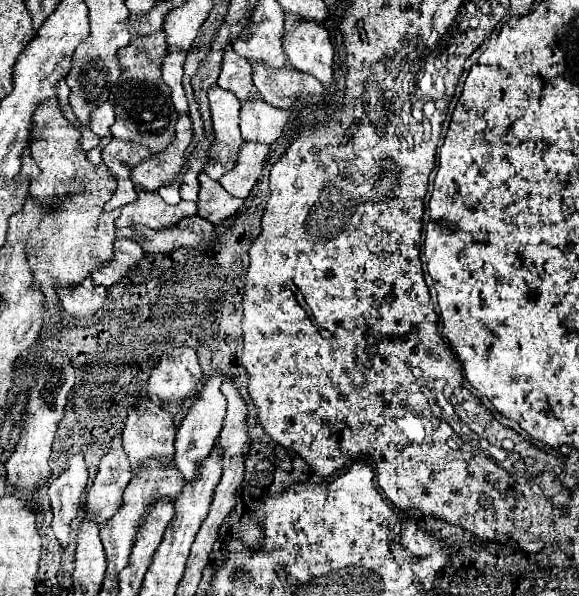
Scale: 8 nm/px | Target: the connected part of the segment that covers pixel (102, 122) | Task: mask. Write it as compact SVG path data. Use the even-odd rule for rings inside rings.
M105 101L101 107L97 107L91 113L91 131L93 133L111 133L109 127L115 123L115 113L113 113L113 103Z

